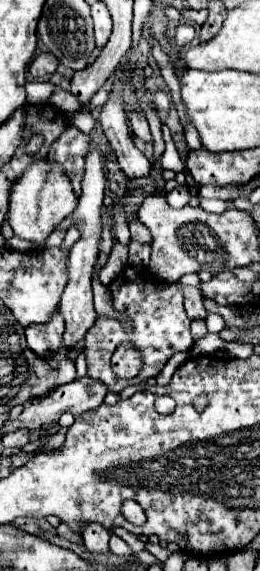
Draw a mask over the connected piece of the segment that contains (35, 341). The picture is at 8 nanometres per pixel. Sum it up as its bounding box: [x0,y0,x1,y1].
[25,310,65,356]

